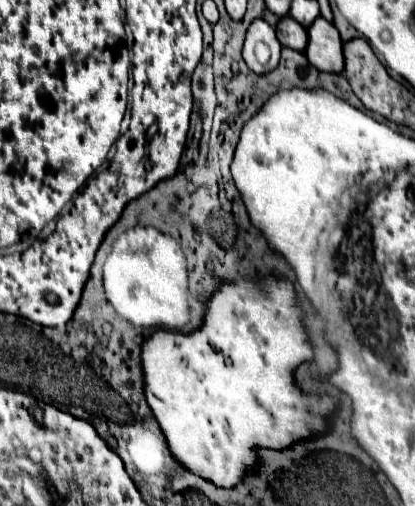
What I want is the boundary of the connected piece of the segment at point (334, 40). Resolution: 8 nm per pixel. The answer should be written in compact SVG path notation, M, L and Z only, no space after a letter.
M317 17L307 29L309 43L305 55L313 67L327 73L343 73L343 43L333 23Z

